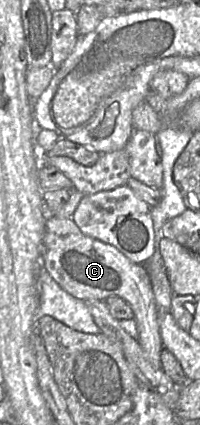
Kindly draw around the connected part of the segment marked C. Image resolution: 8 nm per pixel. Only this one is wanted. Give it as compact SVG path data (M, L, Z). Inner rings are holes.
M49 213L45 223L42 265L62 289L78 299L105 301L110 296L123 298L134 313L138 342L145 356L154 366L161 367L164 346L160 336L160 310L143 264L131 262L113 246L83 234L72 218L58 218Z

